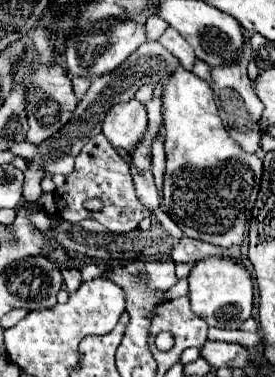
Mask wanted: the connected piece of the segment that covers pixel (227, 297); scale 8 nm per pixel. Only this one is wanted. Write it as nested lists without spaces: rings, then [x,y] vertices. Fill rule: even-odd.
[[[209,256],[193,264],[189,274],[189,290],[191,290],[191,310],[207,320],[213,328],[237,330],[241,322],[251,316],[253,310],[253,278],[251,272],[233,258],[227,256]]]

